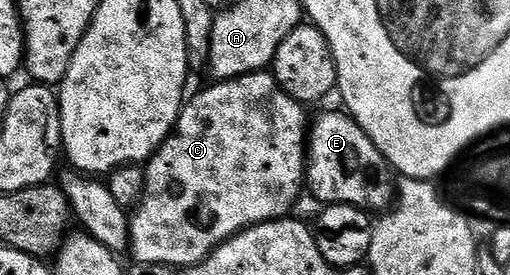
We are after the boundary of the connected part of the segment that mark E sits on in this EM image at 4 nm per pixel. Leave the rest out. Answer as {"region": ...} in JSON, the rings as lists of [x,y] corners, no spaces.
{"region":[[[328,111],[311,120],[310,146],[306,151],[306,187],[309,192],[312,190],[320,205],[345,203],[372,213],[383,212],[387,208],[384,206],[394,199],[391,174],[393,172],[374,141],[366,137],[351,115]]]}

